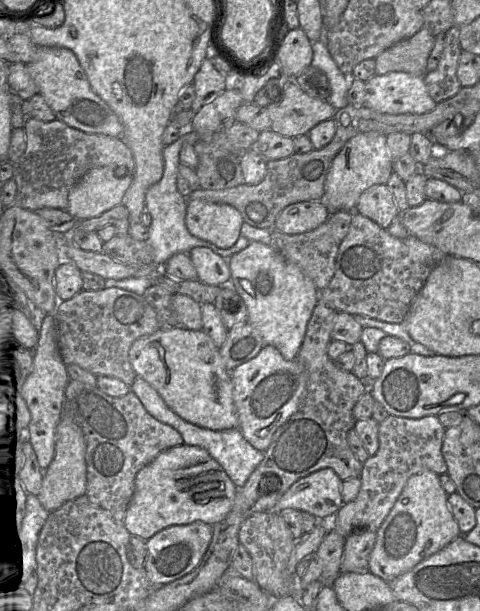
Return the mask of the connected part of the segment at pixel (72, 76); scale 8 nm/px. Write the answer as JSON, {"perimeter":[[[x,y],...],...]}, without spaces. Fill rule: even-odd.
{"perimeter":[[[39,47],[36,59],[27,65],[39,94],[53,110],[56,119],[87,134],[101,134],[121,139],[122,123],[111,108],[92,90],[84,69],[71,50],[62,47]]]}

